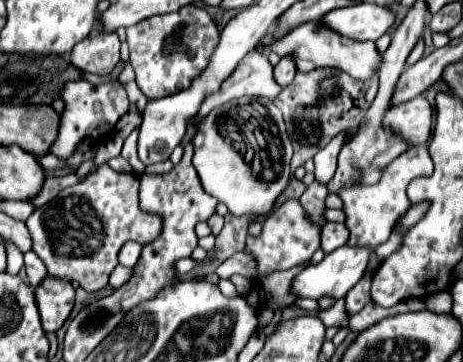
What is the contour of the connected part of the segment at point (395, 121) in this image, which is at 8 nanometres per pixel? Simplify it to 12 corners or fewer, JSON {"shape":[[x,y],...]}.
{"shape":[[415,97],[391,107],[383,125],[407,145],[431,135],[431,105]]}

